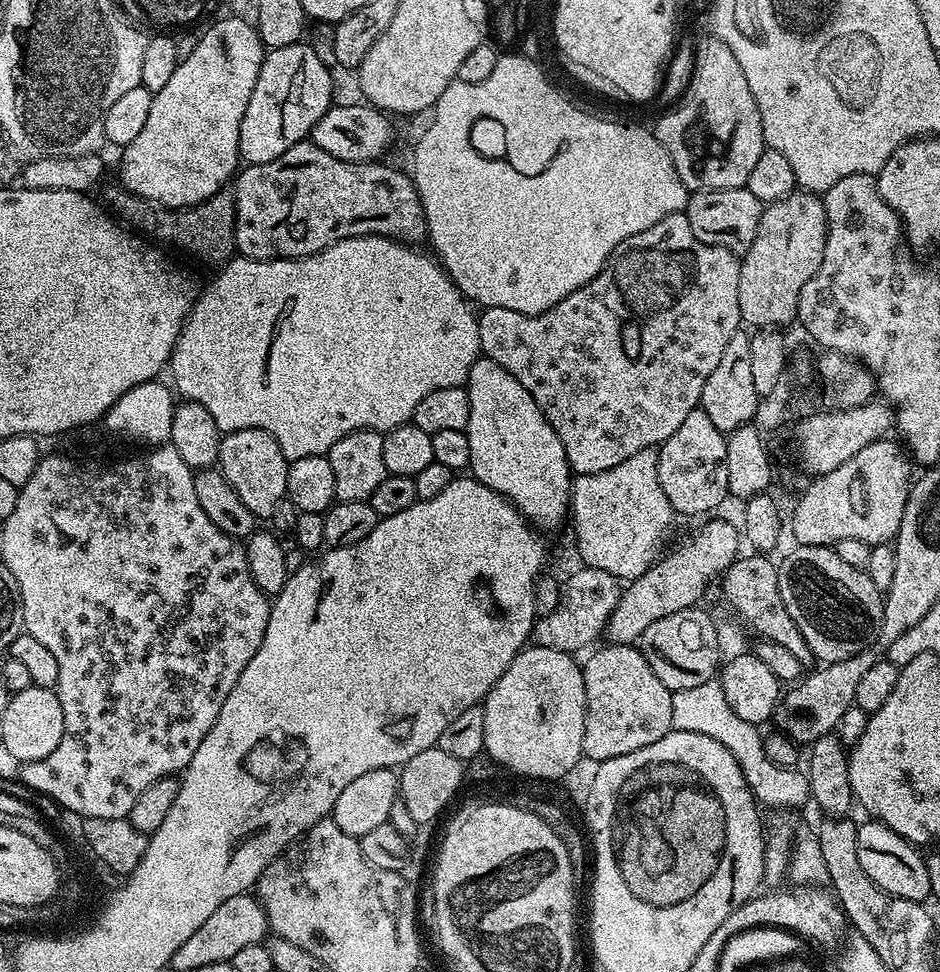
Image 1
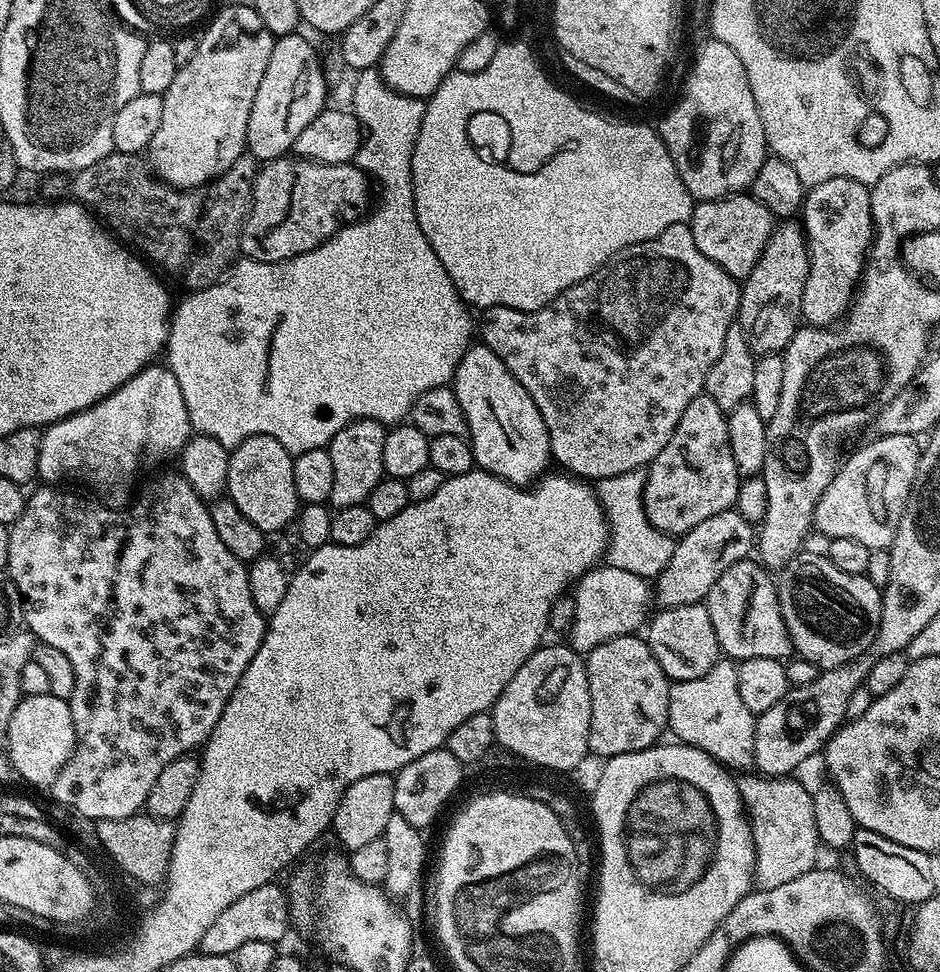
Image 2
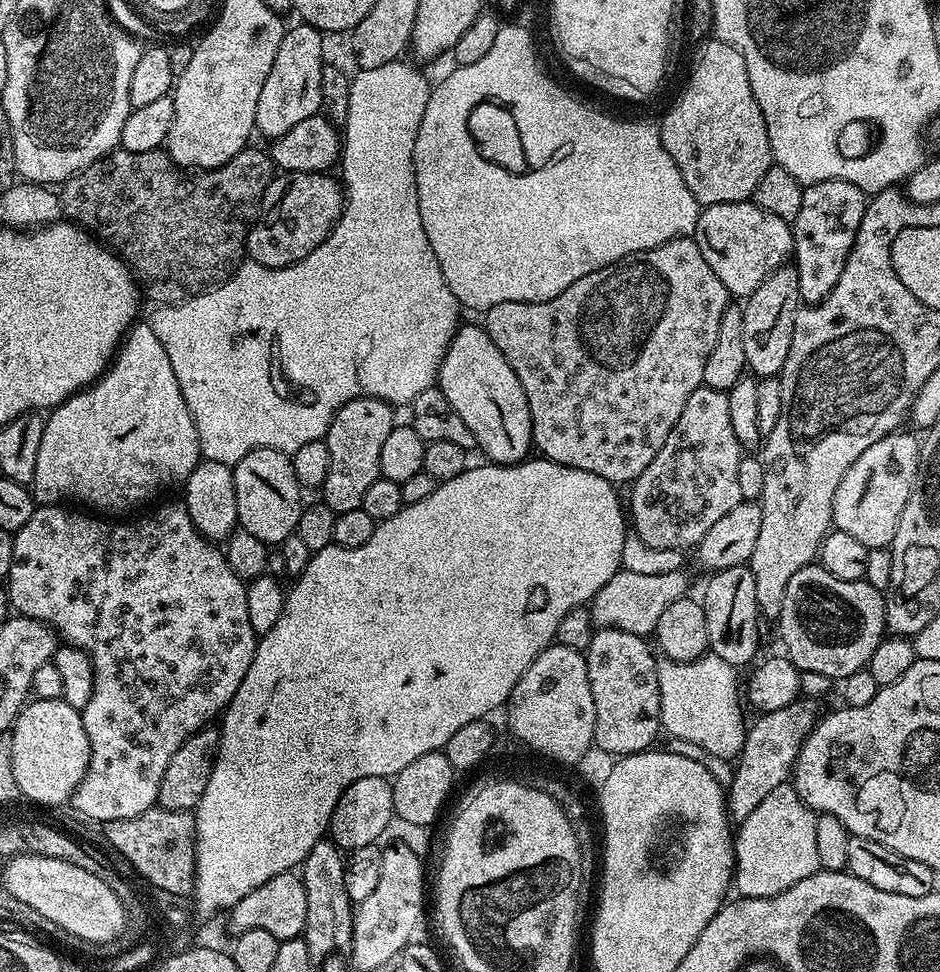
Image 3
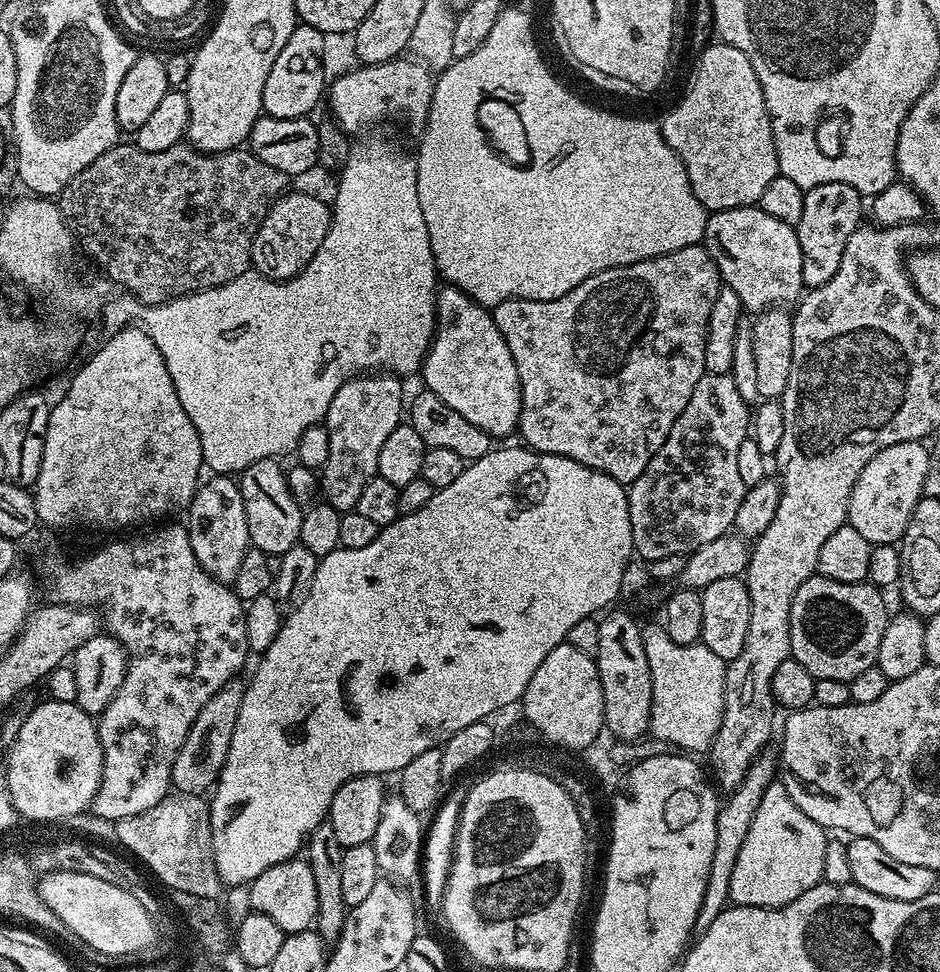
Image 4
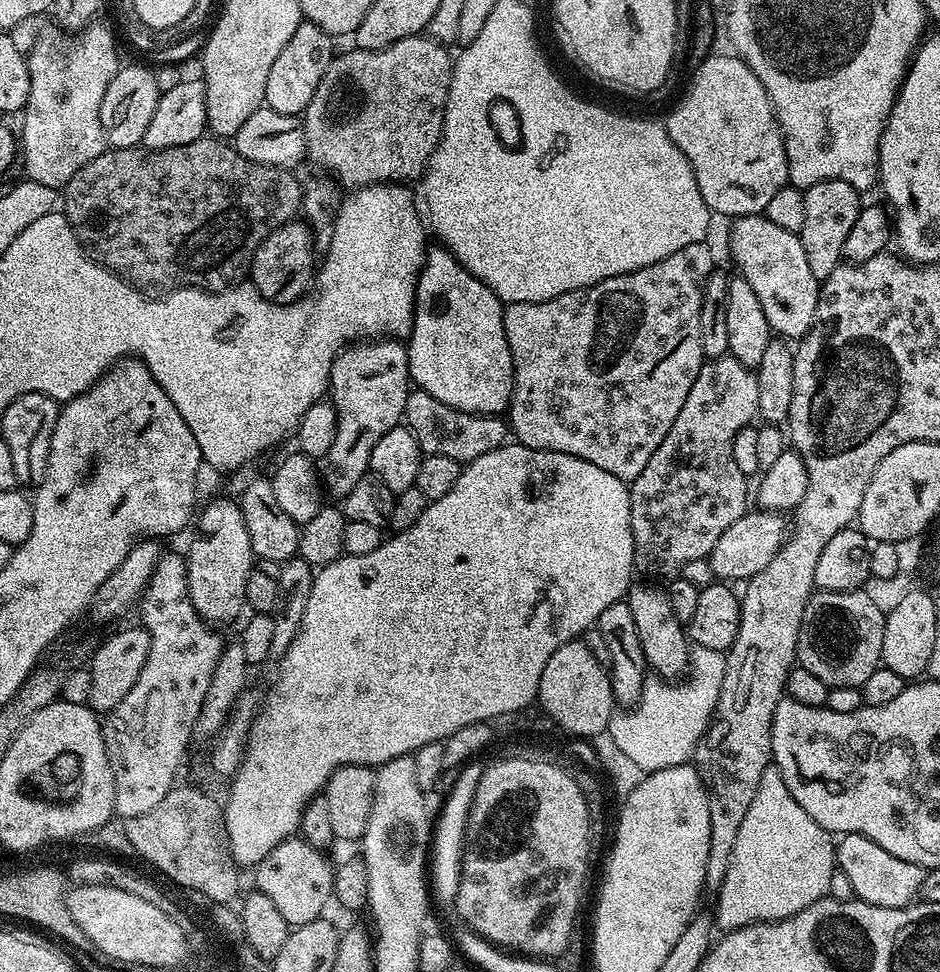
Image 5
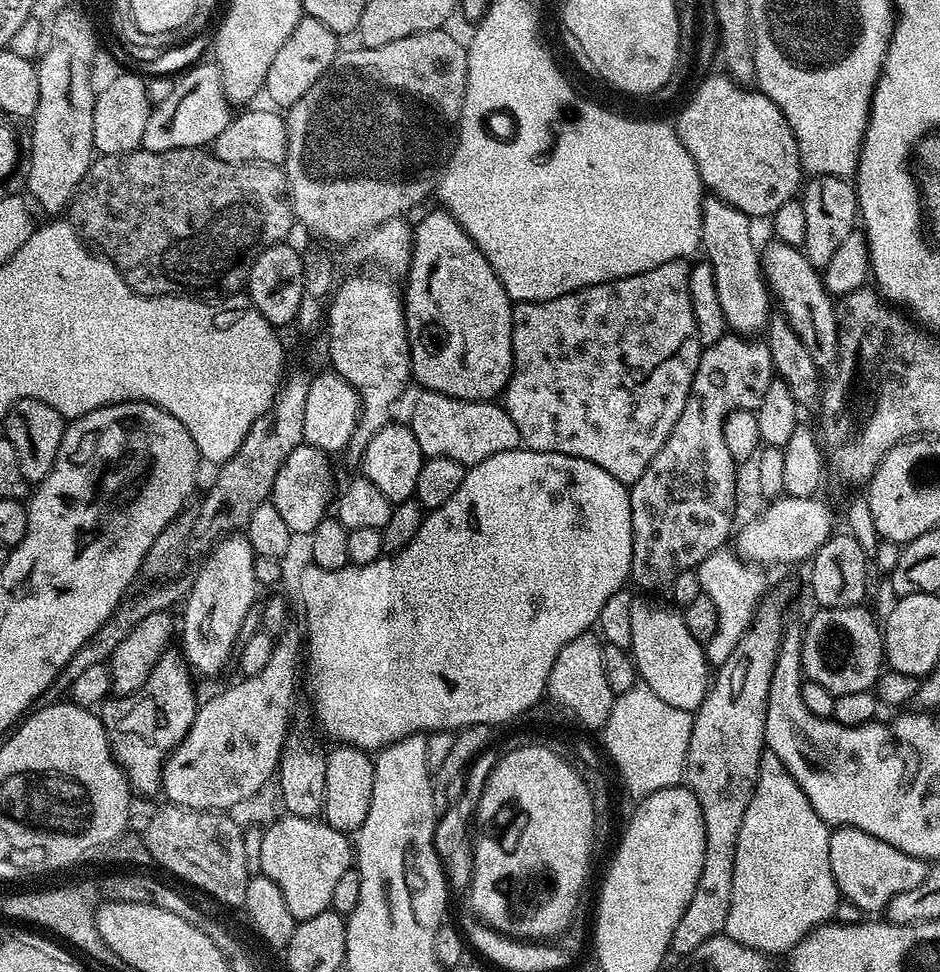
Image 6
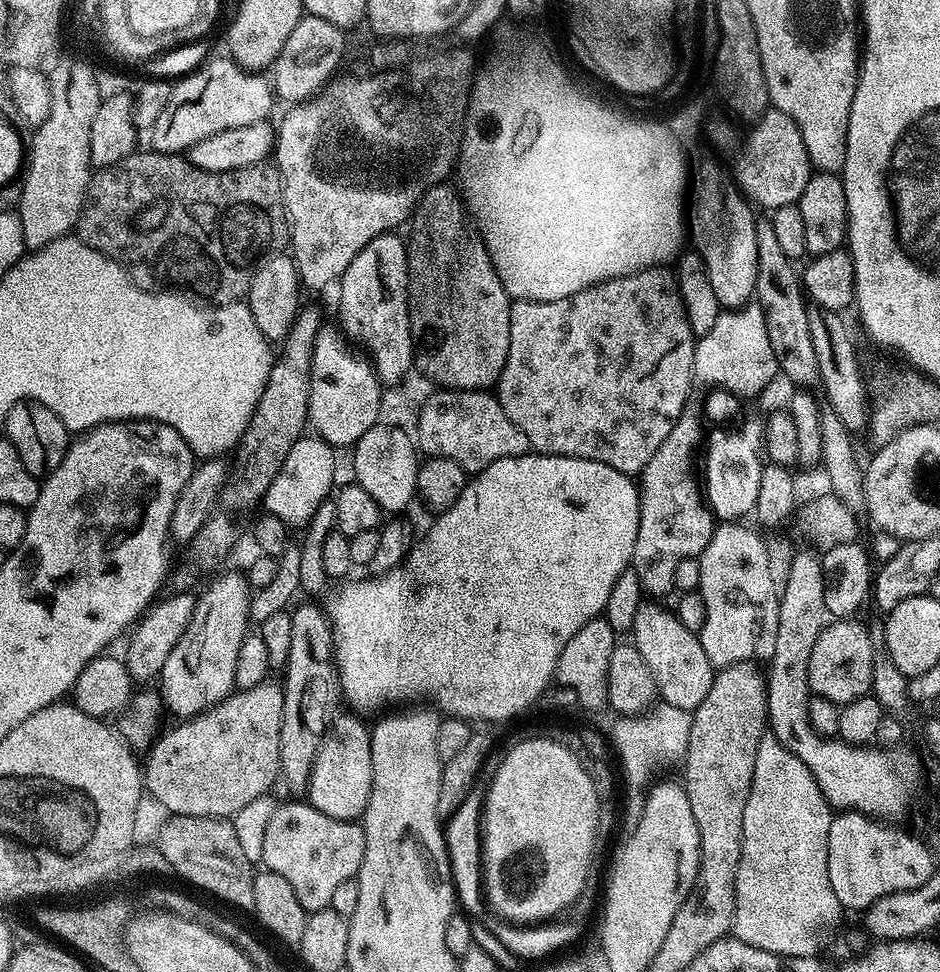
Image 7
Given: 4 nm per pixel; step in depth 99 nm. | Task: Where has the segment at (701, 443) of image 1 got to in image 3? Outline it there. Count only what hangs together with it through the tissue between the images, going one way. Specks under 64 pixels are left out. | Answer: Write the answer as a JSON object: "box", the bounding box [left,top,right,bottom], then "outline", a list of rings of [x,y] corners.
{"box":[630,387,742,550],"outline":[[[700,387],[690,394],[674,430],[666,434],[654,462],[630,485],[631,531],[646,546],[658,550],[695,549],[714,522],[726,518],[742,500],[738,462],[742,449],[730,423],[728,393]]]}

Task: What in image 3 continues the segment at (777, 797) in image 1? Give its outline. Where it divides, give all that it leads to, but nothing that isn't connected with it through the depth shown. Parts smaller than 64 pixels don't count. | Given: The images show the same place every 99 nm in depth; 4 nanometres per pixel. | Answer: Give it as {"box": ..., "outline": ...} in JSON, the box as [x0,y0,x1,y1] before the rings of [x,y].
{"box":[656,654,746,761],"outline":[[[705,654],[690,662],[660,658],[656,661],[656,669],[663,731],[720,760],[735,761],[744,748],[746,719],[740,709],[742,688],[736,685],[737,669],[733,664]]]}

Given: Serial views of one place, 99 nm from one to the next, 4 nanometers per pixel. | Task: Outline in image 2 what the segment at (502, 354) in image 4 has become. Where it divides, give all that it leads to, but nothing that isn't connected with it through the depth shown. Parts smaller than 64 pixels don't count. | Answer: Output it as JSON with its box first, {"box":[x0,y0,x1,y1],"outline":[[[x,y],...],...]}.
{"box":[450,342,553,486],"outline":[[[483,342],[473,343],[462,354],[462,358],[453,374],[450,387],[458,398],[458,406],[466,414],[468,423],[467,439],[472,446],[472,453],[476,459],[475,467],[481,472],[488,472],[492,476],[502,478],[511,484],[521,486],[535,485],[541,476],[549,471],[548,464],[553,463],[550,450],[550,434],[546,430],[546,422],[542,422],[542,414],[538,414],[538,406],[534,406],[534,398],[526,394],[526,386],[506,370],[506,362],[494,354]]]}

